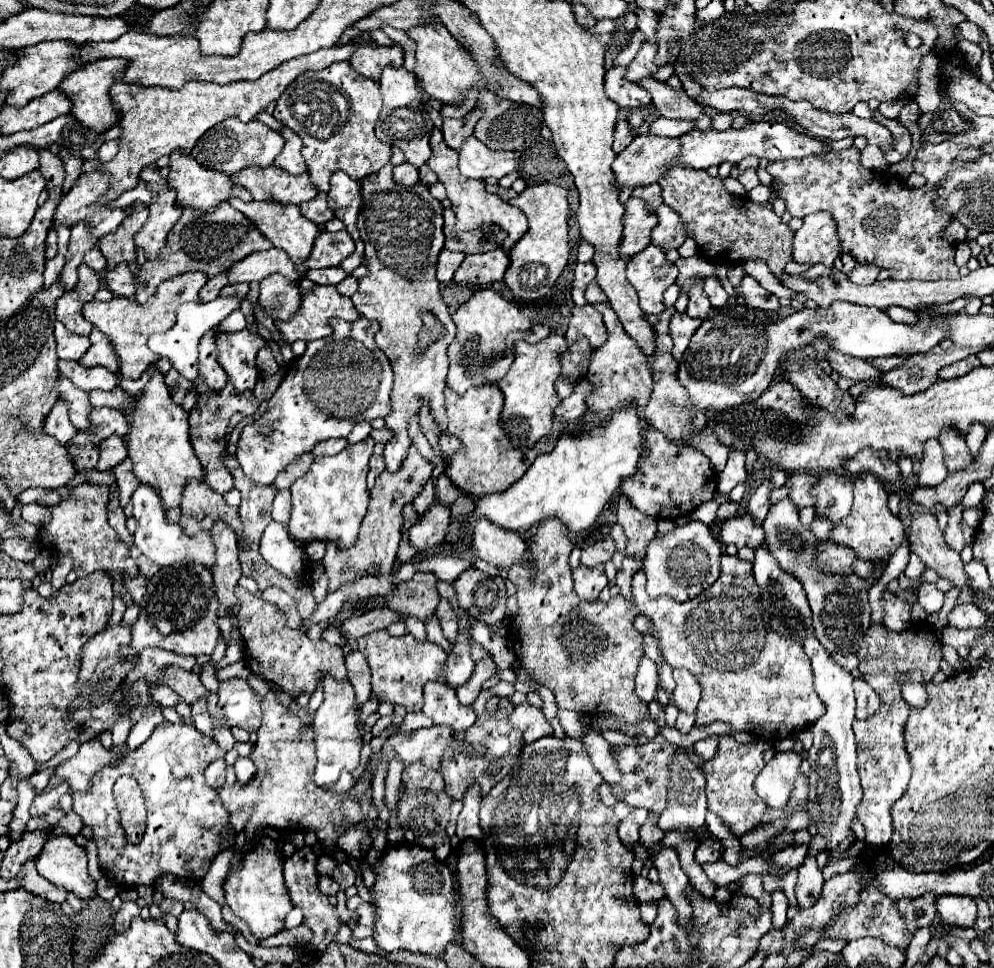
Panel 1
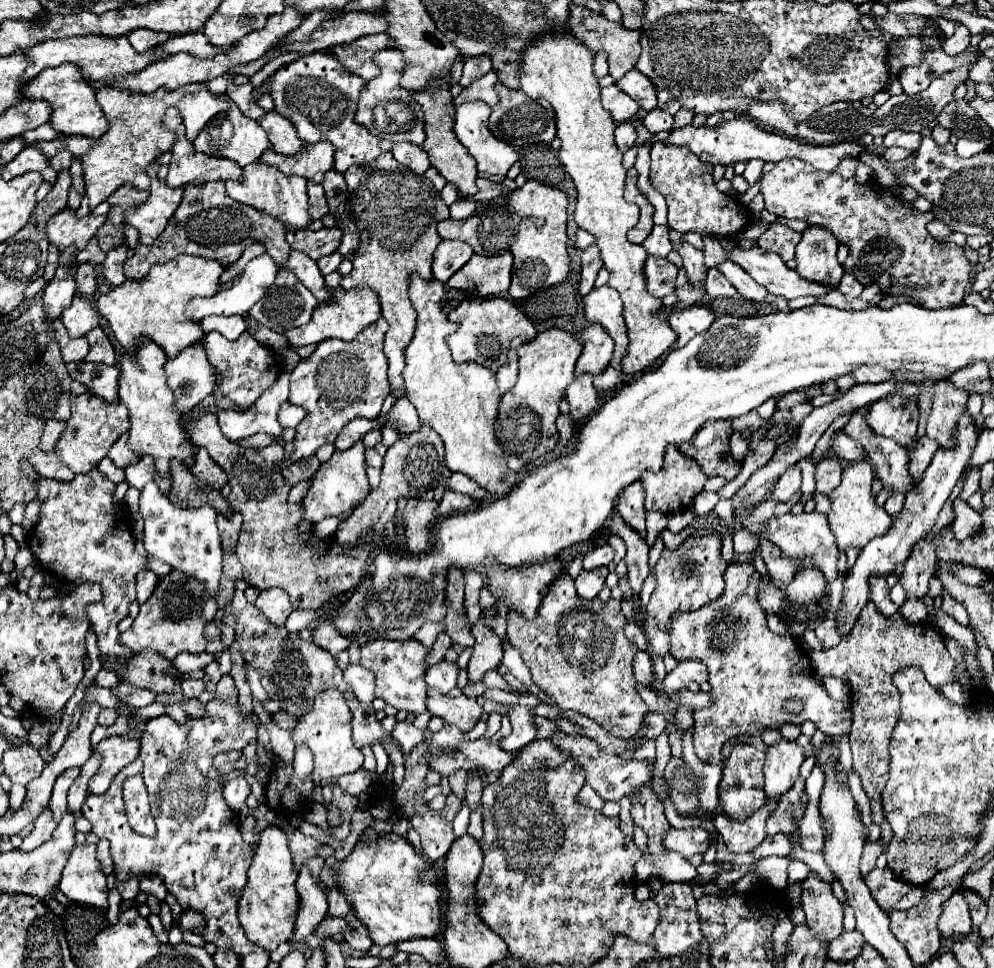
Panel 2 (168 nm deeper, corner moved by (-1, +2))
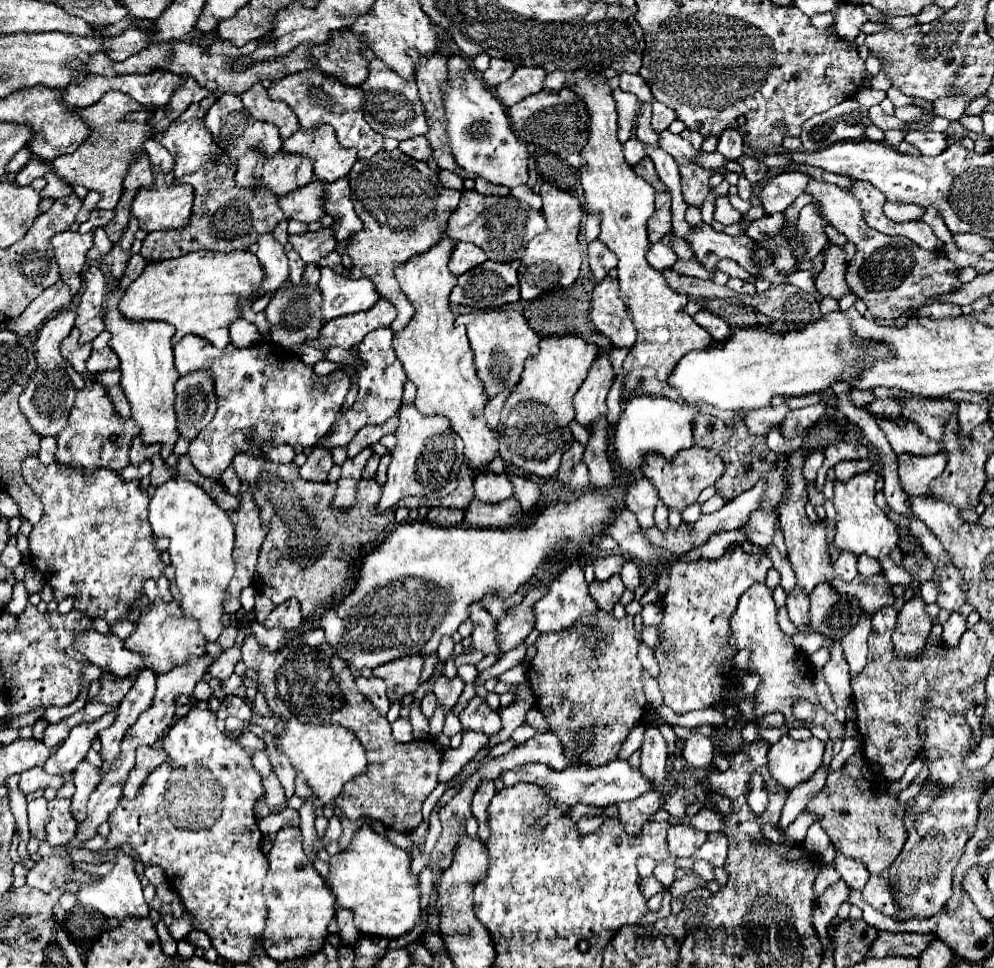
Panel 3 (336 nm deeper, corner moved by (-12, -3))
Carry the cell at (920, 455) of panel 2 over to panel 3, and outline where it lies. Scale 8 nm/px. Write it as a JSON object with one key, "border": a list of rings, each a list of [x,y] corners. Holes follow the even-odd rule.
{"border":[[[938,451],[934,455],[900,455],[898,457],[898,475],[900,485],[908,495],[928,493],[930,483],[944,473],[948,455]]]}

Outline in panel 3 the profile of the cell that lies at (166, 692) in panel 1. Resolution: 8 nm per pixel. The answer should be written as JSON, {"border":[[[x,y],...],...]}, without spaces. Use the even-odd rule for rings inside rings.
{"border":[[[112,707],[112,711],[104,713],[100,719],[76,725],[70,731],[68,739],[48,757],[48,761],[44,763],[44,771],[50,775],[62,775],[64,771],[72,773],[76,769],[76,765],[86,757],[86,753],[88,753],[92,741],[98,737],[98,733],[116,721],[116,711],[118,711],[118,707]]]}

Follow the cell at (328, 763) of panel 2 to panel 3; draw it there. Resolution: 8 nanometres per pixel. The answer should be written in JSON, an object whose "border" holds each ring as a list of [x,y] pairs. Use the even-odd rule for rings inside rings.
{"border":[[[288,719],[284,733],[278,737],[278,743],[288,755],[294,769],[302,773],[306,783],[318,795],[322,805],[334,801],[336,795],[342,791],[344,783],[352,781],[356,775],[362,775],[368,769],[366,753],[360,739],[356,739],[352,731],[340,725],[320,725],[320,723],[308,725],[300,723],[298,719]]]}

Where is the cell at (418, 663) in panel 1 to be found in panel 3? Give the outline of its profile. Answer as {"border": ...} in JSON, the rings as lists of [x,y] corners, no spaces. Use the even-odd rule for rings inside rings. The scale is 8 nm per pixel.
{"border":[[[412,655],[408,659],[394,659],[380,667],[374,667],[372,675],[386,681],[388,687],[386,695],[394,703],[400,701],[404,695],[414,693],[420,687],[422,665],[424,665],[424,657]]]}

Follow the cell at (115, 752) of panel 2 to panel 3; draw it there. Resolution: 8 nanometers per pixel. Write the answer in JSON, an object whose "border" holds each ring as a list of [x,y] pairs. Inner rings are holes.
{"border":[[[138,747],[136,749],[136,765],[130,771],[126,783],[124,783],[124,797],[132,799],[138,791],[138,787],[144,783],[148,773],[156,769],[160,763],[164,763],[166,751],[162,747]]]}

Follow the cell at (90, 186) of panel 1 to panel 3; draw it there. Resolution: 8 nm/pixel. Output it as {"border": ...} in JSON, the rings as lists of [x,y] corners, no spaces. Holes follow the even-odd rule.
{"border":[[[62,231],[50,239],[56,261],[60,265],[60,277],[68,283],[70,293],[76,295],[82,283],[82,271],[86,263],[86,251],[92,249],[94,233],[78,233],[78,231]]]}

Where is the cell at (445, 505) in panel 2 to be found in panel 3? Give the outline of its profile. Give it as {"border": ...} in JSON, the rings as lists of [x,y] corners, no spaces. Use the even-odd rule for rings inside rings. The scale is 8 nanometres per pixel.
{"border":[[[472,499],[464,509],[464,525],[468,527],[508,527],[516,523],[516,517],[522,515],[522,509],[516,499],[500,503],[482,503]]]}

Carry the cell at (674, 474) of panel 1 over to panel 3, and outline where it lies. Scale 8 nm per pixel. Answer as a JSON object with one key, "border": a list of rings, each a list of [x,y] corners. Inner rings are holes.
{"border":[[[694,445],[690,449],[678,451],[678,455],[672,461],[664,461],[660,455],[648,455],[644,459],[642,471],[656,485],[658,495],[664,501],[664,505],[670,511],[680,511],[682,513],[688,505],[698,501],[698,495],[702,493],[702,489],[714,485],[720,479],[720,475],[724,473],[724,463],[722,463],[718,453]]]}

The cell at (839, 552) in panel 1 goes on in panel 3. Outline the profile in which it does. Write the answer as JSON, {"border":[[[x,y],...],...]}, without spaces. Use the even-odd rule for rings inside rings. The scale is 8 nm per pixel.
{"border":[[[758,509],[750,515],[748,523],[744,525],[744,531],[748,533],[748,541],[752,541],[758,547],[768,547],[772,543],[772,537],[778,527],[778,515],[776,511],[764,511]]]}

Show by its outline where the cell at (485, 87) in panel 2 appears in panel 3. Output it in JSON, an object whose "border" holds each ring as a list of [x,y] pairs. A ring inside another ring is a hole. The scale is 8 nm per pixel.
{"border":[[[516,67],[514,75],[508,81],[500,83],[500,87],[494,87],[494,93],[504,107],[512,107],[522,97],[540,91],[544,75],[546,71],[540,67]]]}

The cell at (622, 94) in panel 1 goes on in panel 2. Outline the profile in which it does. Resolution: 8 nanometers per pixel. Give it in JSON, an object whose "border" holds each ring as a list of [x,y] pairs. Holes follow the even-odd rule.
{"border":[[[617,84],[601,88],[601,104],[605,110],[609,110],[615,122],[625,122],[633,118],[639,110],[637,102],[631,96],[627,96],[623,90],[619,90]]]}

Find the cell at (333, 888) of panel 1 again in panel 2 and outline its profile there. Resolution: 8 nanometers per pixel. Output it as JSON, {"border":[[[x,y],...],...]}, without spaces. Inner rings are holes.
{"border":[[[331,888],[327,900],[329,900],[329,910],[327,910],[329,916],[333,916],[333,918],[345,918],[347,916],[349,904],[345,902],[345,896],[341,894],[339,888]]]}

